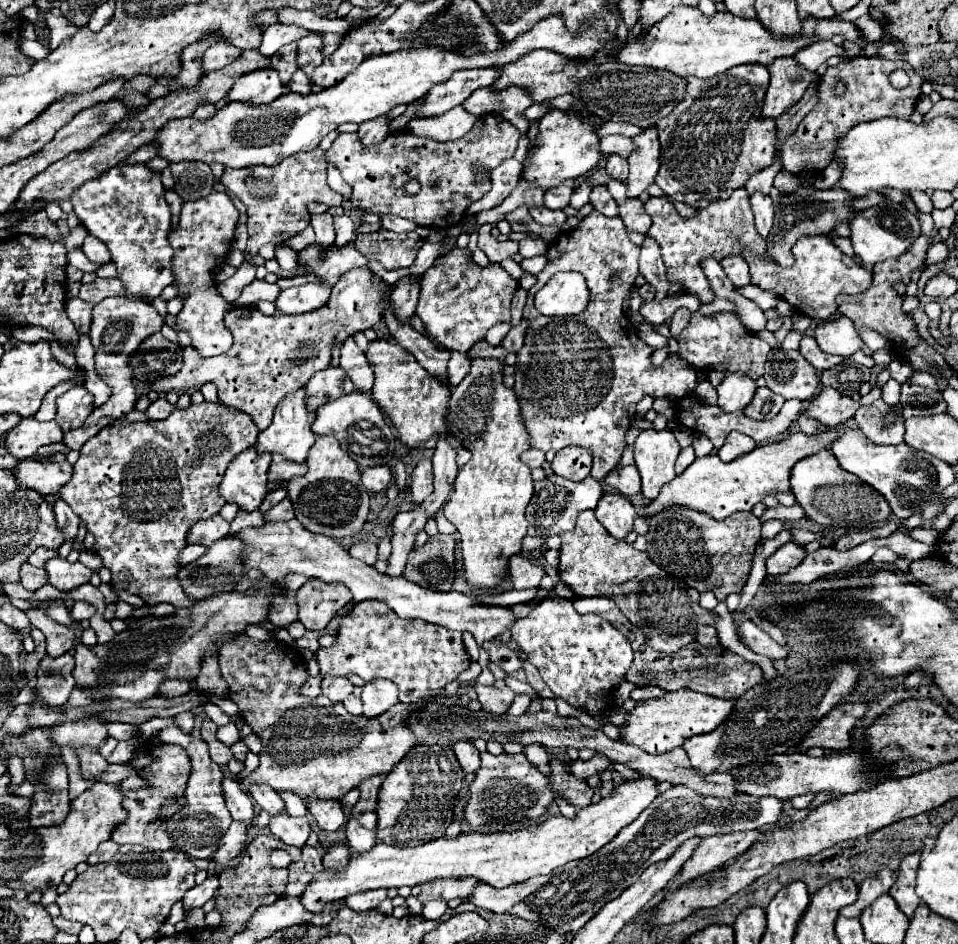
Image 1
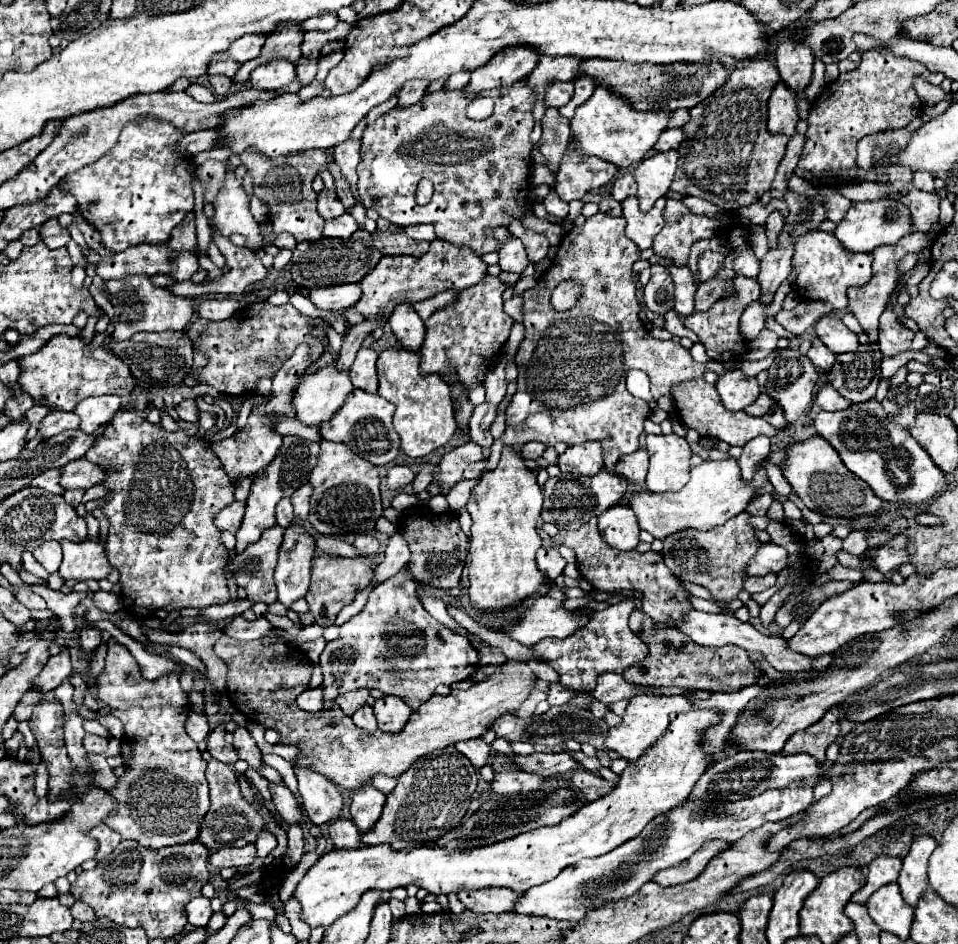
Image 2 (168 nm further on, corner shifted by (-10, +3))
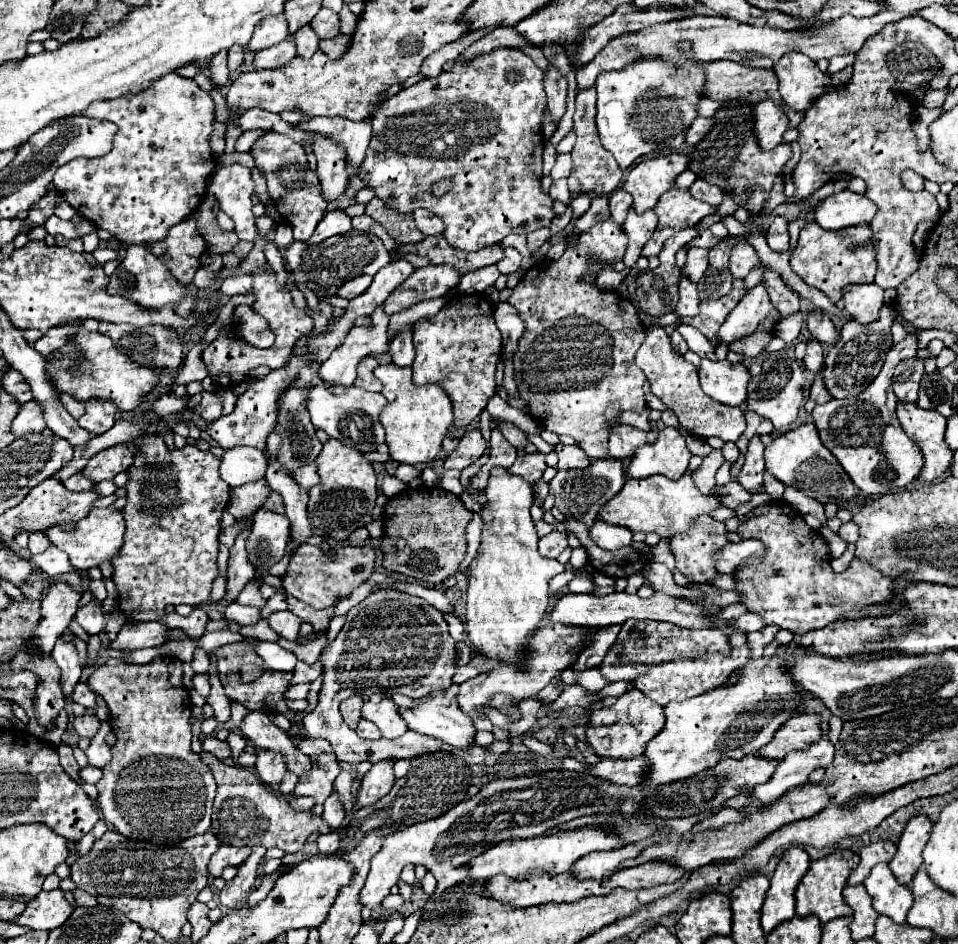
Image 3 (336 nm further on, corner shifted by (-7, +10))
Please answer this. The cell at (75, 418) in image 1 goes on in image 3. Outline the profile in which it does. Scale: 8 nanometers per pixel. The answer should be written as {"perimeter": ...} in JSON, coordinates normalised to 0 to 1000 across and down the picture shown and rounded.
{"perimeter":[[[90,426],[90,439],[81,443],[84,453],[92,456],[94,460],[109,460],[115,456],[121,443],[121,430],[115,430],[115,426]]]}

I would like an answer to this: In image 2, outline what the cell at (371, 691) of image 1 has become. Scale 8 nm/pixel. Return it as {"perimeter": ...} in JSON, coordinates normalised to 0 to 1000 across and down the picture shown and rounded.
{"perimeter":[[[402,736],[398,740],[391,740],[389,753],[396,764],[398,774],[414,776],[414,772],[419,772],[423,768],[423,762],[427,762],[429,749],[419,738]]]}

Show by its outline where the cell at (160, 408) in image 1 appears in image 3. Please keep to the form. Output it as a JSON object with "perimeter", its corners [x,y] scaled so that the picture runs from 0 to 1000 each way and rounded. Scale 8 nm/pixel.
{"perimeter":[[[209,415],[205,419],[198,419],[198,434],[217,447],[223,447],[232,441],[232,422],[225,415]]]}

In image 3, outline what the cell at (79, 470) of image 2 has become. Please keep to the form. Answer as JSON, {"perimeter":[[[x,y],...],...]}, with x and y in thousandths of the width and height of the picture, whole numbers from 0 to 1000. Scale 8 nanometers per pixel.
{"perimeter":[[[142,468],[117,472],[115,477],[106,477],[98,485],[94,485],[88,500],[96,511],[117,508],[123,500],[129,500],[138,494],[140,481],[142,481]]]}

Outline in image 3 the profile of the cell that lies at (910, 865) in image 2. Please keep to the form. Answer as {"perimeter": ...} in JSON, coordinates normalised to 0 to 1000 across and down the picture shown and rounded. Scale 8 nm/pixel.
{"perimeter":[[[958,862],[946,871],[946,877],[937,890],[937,900],[929,911],[929,919],[939,936],[950,939],[954,926],[962,917],[962,898],[967,896],[973,881],[969,864]]]}

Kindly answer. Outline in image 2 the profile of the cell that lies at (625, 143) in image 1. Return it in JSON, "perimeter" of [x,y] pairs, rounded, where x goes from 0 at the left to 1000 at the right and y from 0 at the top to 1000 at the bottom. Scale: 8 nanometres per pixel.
{"perimeter":[[[694,137],[686,151],[682,154],[682,162],[686,160],[698,160],[698,158],[707,158],[707,154],[713,149],[713,141],[709,137]]]}

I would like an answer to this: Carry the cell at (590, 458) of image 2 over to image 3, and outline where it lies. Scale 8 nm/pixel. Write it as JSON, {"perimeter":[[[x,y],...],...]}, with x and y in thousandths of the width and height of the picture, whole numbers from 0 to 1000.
{"perimeter":[[[582,470],[578,477],[580,477],[582,485],[585,485],[582,498],[595,498],[595,496],[612,496],[612,494],[616,494],[616,485],[603,472]]]}

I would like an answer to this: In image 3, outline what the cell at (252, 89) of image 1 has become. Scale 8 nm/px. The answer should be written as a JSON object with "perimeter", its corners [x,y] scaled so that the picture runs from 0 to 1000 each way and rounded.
{"perimeter":[[[305,42],[290,44],[282,51],[276,51],[267,57],[265,61],[265,72],[286,72],[286,70],[296,70],[309,59],[309,49]]]}

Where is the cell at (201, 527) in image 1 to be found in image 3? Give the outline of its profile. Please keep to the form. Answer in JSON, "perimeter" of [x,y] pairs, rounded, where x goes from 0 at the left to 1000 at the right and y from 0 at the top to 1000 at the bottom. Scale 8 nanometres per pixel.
{"perimeter":[[[267,508],[248,517],[240,519],[240,532],[236,536],[236,540],[248,551],[248,549],[257,549],[263,547],[267,540],[271,540],[278,532],[278,528],[282,525],[282,515],[278,508]]]}

